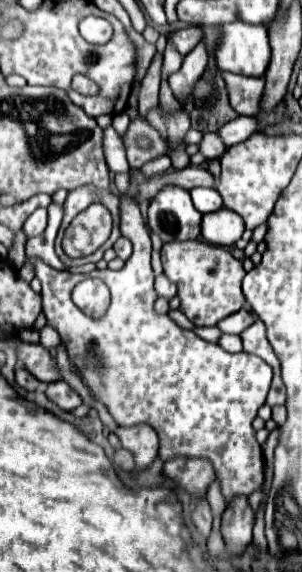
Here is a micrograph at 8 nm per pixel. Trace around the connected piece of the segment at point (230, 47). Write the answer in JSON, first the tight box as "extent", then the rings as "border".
{"extent":[214,20,270,76],"border":[[[242,20],[222,24],[222,38],[214,56],[220,70],[262,76],[270,62],[268,28],[264,24],[246,24]]]}

